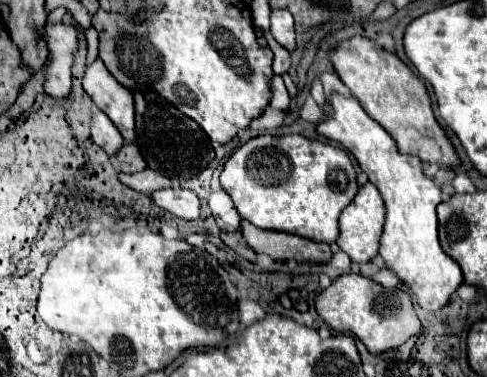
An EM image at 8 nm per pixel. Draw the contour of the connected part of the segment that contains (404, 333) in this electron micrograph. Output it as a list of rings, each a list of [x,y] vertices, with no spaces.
[[[342,274],[316,298],[316,312],[336,332],[350,332],[362,340],[370,354],[380,354],[402,346],[408,338],[422,332],[422,322],[414,312],[412,298],[402,288],[382,288],[360,274]]]

